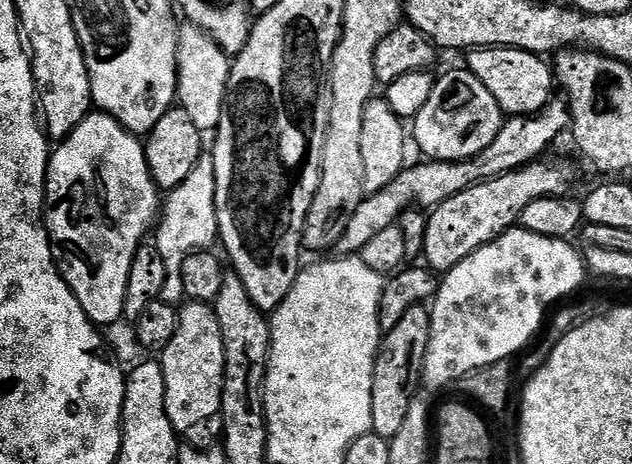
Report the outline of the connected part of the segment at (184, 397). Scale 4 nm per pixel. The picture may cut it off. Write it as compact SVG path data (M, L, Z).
M184 301L178 307L179 323L169 348L161 355L165 372L165 412L177 432L191 430L210 418L218 419L223 408L225 344L221 324L217 324L214 305Z

